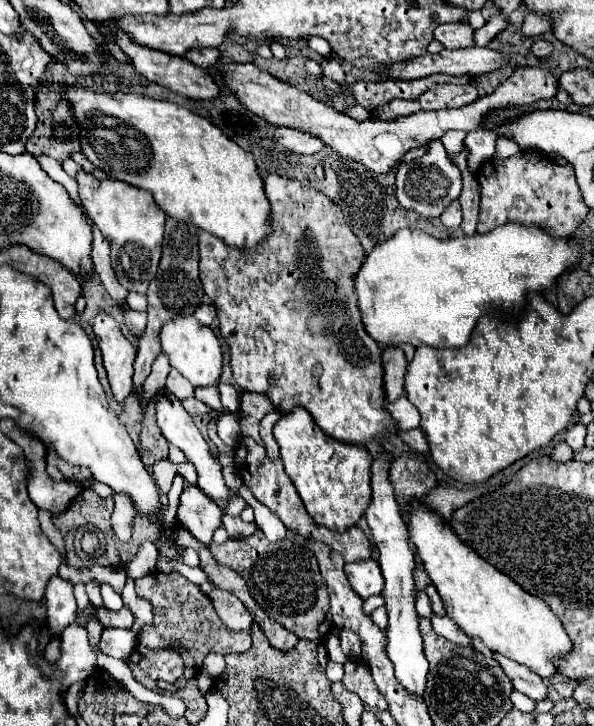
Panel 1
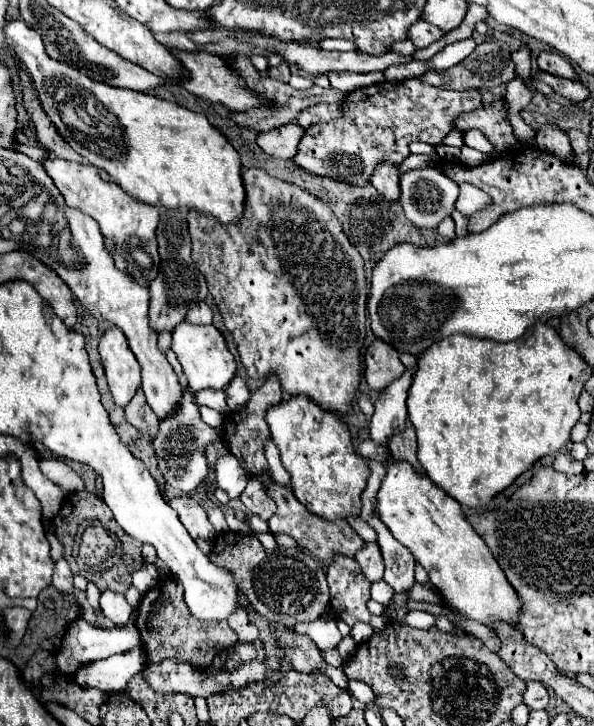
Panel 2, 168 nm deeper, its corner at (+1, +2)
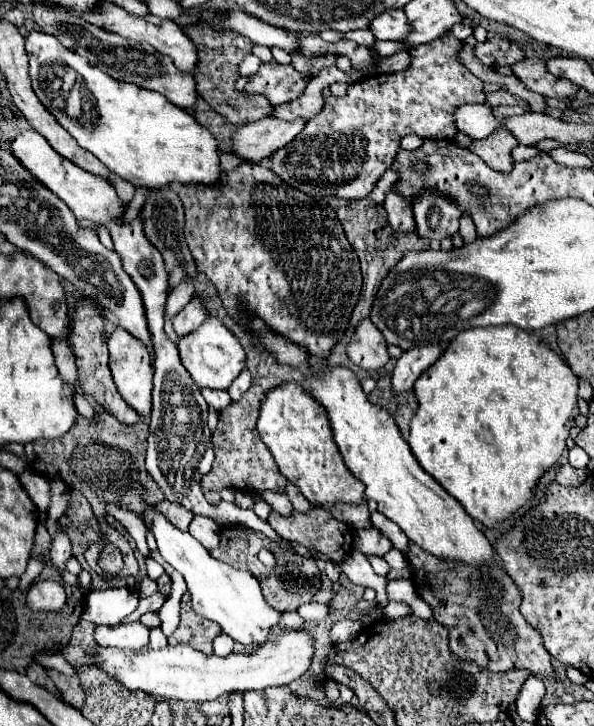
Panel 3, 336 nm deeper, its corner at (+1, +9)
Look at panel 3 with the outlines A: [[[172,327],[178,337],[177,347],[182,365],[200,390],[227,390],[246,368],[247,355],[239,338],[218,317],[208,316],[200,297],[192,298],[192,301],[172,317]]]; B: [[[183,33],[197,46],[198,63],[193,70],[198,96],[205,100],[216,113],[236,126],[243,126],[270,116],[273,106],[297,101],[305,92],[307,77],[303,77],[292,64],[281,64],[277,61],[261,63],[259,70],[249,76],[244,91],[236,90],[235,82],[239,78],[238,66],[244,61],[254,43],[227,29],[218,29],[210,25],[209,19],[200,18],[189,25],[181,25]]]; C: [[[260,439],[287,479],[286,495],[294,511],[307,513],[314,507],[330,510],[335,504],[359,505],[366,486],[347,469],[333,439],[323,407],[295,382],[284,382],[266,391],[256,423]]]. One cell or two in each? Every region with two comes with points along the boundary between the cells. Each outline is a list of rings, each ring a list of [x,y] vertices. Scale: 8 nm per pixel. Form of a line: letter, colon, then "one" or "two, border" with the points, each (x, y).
A: two, border (208, 318), (189, 334), (182, 336), (178, 340)
B: two, border (243, 92), (262, 94), (273, 105)
C: two, border (288, 482), (293, 484), (314, 506)

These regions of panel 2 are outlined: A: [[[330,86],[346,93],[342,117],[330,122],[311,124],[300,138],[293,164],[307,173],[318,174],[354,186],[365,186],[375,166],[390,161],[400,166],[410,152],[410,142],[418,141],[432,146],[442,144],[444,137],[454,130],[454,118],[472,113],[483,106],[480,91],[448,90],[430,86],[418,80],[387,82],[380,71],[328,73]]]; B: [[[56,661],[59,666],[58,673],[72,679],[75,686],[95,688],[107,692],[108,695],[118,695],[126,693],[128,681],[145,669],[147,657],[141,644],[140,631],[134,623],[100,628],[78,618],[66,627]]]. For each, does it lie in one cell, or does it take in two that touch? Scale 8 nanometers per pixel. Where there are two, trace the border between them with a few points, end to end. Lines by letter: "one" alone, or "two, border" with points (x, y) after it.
A: two, border (385, 81), (365, 87), (346, 93)
B: two, border (141, 647), (88, 662), (77, 669), (72, 678)

